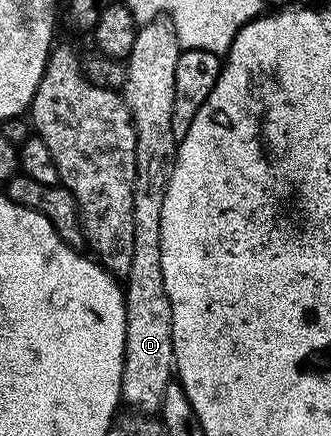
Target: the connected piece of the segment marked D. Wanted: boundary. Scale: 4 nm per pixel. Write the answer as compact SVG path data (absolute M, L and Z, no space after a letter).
M150 19L140 26L133 53L125 61L127 76L121 90L135 126L135 188L133 189L133 265L125 280L125 353L121 399L128 408L158 412L161 397L173 381L173 309L161 273L161 205L173 173L177 141L173 137L173 85L181 48L173 21Z

